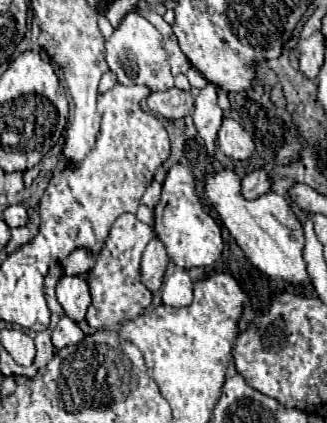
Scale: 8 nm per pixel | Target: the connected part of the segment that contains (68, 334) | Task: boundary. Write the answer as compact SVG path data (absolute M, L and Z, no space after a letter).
M61 317L55 331L53 331L53 345L55 345L55 349L63 349L67 345L79 343L83 337L85 337L85 333L81 331L81 327L73 319Z

